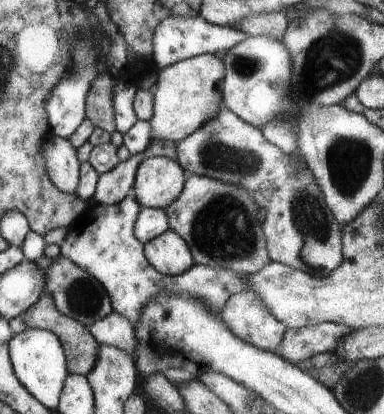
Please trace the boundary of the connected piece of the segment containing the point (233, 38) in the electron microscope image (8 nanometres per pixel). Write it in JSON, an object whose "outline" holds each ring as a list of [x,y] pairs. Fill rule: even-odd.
{"outline":[[[170,16],[157,28],[157,34],[153,42],[153,64],[161,69],[202,53],[226,52],[246,37],[244,32],[240,32],[236,28],[230,28],[230,25],[213,25],[200,16],[196,18]]]}

